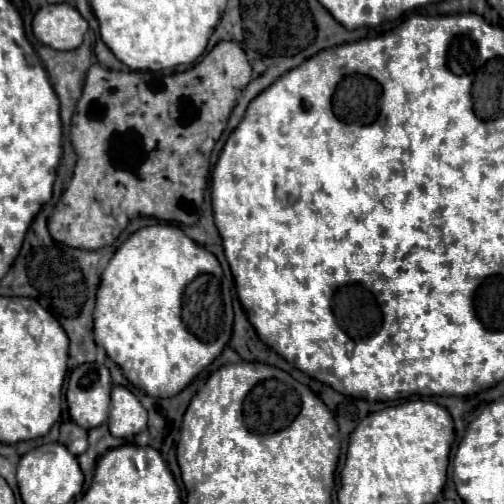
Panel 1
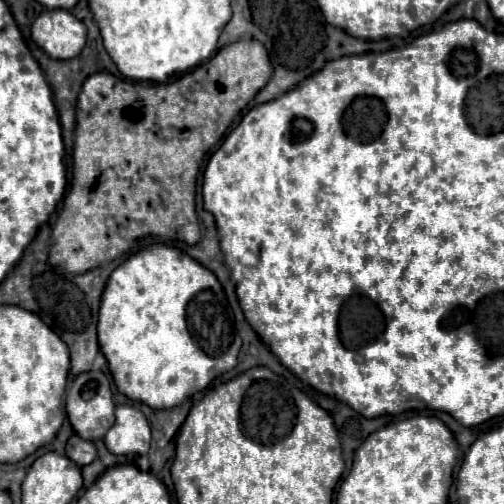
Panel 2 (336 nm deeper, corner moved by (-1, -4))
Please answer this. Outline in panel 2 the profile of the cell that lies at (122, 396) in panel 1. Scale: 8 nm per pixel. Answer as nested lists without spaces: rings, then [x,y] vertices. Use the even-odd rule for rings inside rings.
[[[117,406],[115,424],[105,434],[105,446],[111,454],[147,454],[151,442],[149,422],[141,410],[133,406]]]

